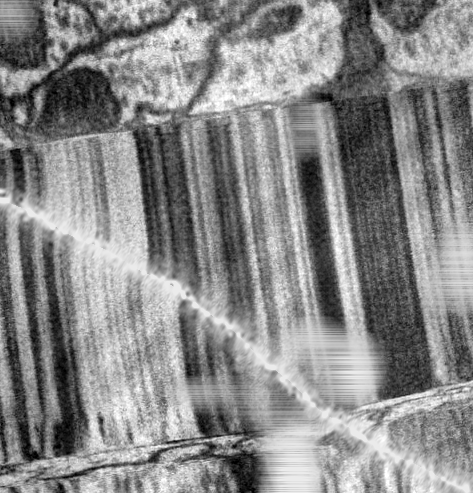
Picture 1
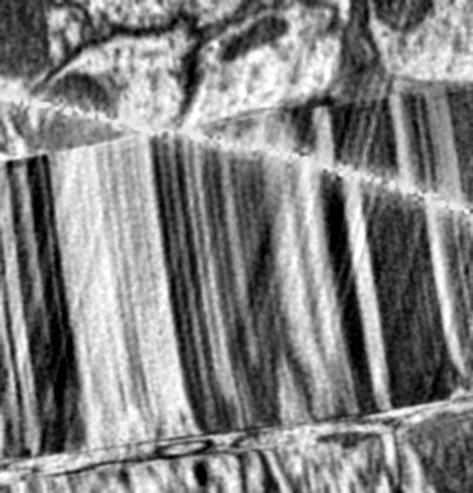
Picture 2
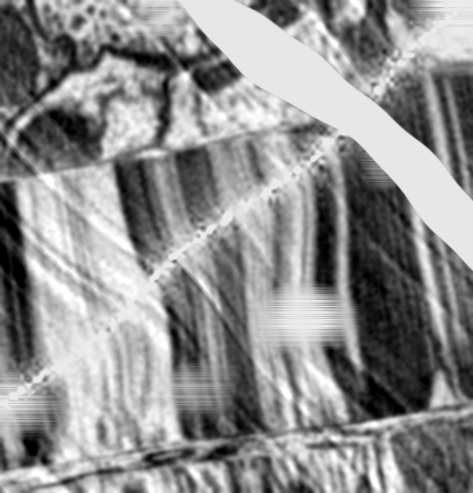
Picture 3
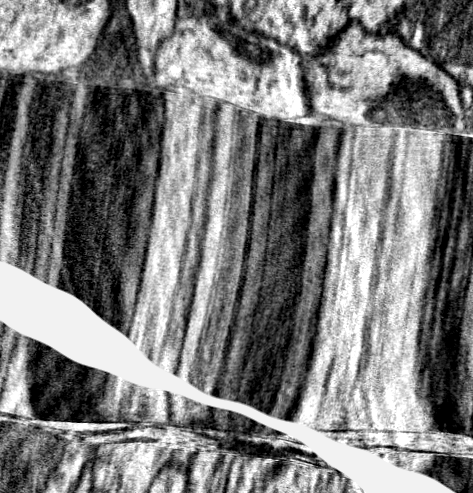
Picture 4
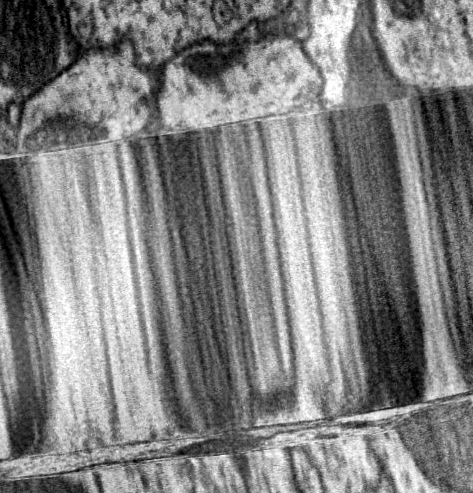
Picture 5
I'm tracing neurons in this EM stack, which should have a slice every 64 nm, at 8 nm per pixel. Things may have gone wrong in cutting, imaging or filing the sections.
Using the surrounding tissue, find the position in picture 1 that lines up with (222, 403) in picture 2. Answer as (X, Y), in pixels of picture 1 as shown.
(223, 407)

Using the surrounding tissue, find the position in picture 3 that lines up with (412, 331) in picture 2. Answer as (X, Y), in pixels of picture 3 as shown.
(397, 340)

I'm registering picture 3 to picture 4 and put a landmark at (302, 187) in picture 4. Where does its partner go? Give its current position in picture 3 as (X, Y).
(162, 223)

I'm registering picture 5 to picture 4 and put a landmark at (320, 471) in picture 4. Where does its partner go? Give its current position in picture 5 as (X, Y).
(148, 464)

